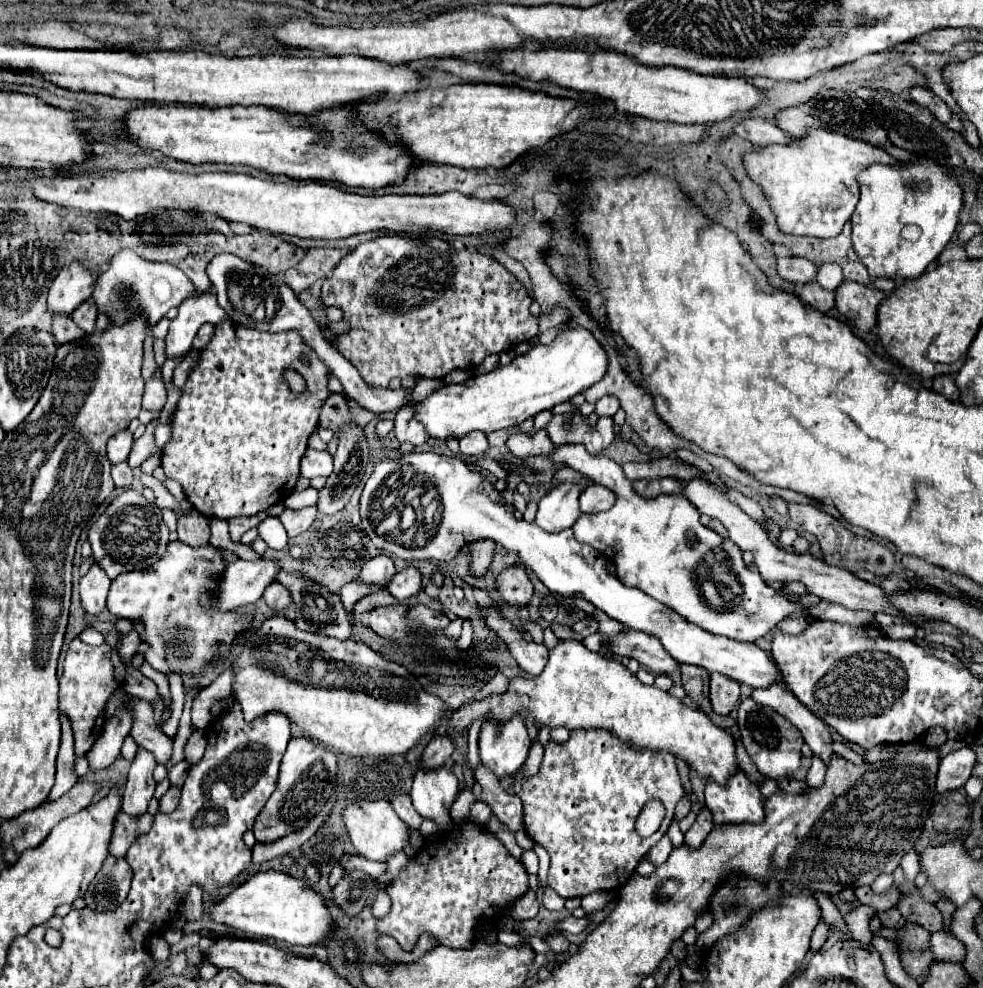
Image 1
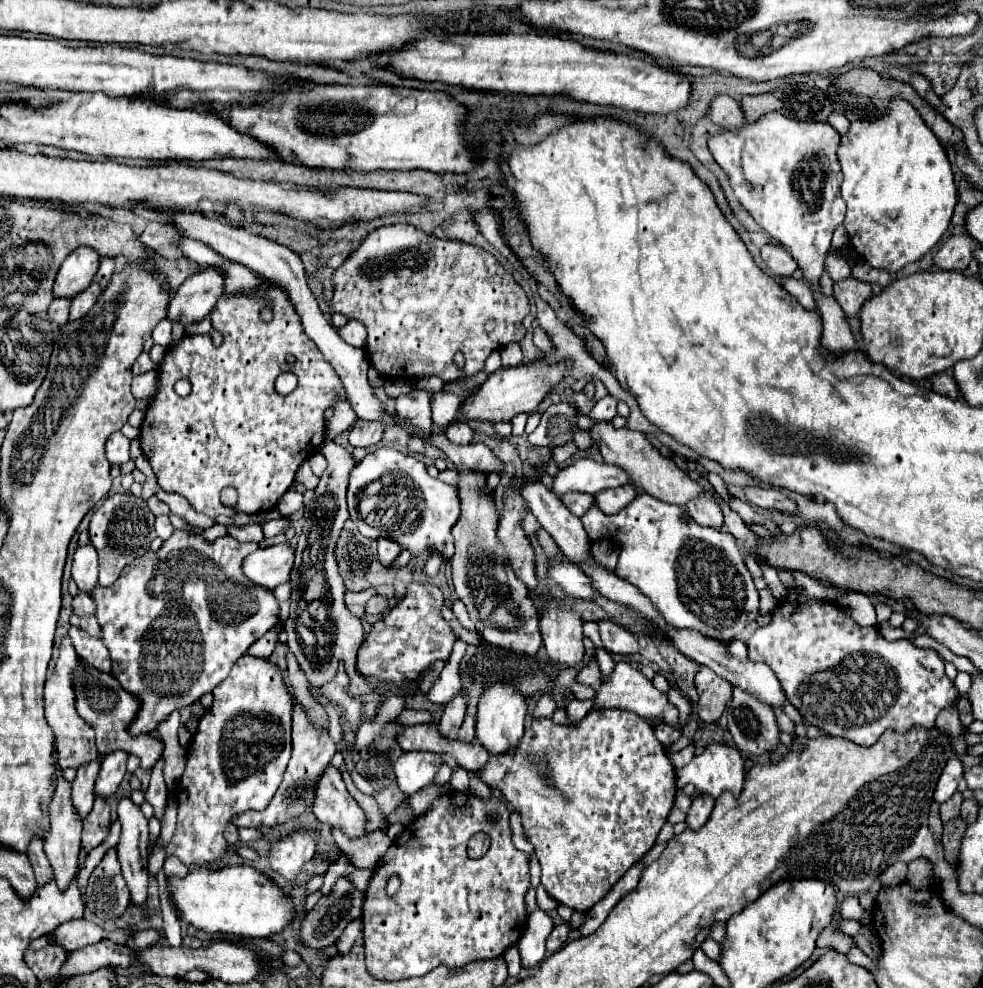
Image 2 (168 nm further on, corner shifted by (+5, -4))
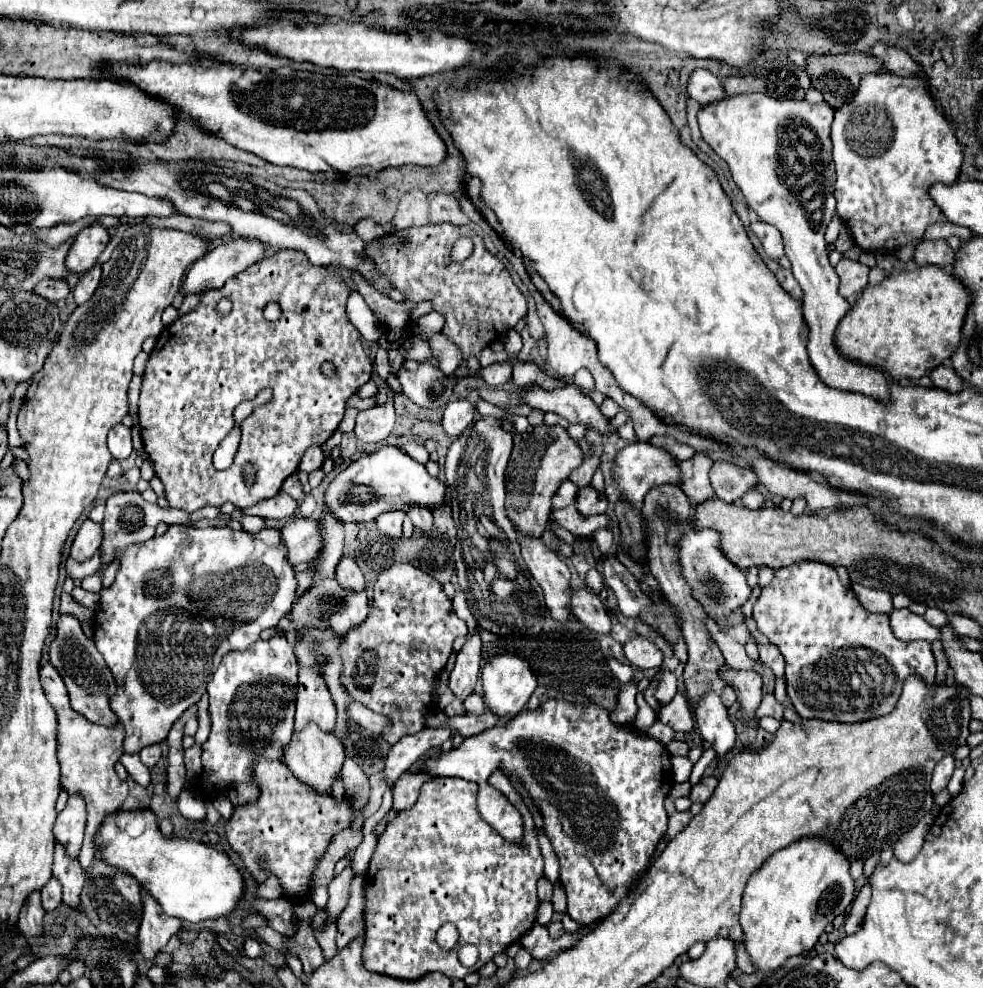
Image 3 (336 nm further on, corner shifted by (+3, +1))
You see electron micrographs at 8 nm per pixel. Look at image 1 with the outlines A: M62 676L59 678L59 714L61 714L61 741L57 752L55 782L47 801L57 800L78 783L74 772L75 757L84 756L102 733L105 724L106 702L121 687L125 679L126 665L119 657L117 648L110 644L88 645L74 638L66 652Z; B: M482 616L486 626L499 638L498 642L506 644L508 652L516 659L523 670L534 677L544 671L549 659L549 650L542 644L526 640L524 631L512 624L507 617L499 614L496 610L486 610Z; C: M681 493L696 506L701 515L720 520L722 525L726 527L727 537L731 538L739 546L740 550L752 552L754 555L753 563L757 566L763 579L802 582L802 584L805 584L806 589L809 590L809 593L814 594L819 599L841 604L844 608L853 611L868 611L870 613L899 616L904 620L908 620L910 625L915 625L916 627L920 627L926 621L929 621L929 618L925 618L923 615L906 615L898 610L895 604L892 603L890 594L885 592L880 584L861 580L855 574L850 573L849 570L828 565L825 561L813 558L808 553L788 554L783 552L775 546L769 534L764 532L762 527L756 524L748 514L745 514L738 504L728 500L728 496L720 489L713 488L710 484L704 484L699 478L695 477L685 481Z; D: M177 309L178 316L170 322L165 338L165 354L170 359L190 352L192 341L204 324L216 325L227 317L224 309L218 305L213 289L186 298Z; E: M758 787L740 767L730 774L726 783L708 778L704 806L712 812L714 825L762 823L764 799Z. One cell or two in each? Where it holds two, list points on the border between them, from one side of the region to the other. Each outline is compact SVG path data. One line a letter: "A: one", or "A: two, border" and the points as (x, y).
A: two, border (61, 717), (63, 716), (70, 724), (73, 735), (73, 753), (75, 756)
B: one
C: one
D: one
E: one

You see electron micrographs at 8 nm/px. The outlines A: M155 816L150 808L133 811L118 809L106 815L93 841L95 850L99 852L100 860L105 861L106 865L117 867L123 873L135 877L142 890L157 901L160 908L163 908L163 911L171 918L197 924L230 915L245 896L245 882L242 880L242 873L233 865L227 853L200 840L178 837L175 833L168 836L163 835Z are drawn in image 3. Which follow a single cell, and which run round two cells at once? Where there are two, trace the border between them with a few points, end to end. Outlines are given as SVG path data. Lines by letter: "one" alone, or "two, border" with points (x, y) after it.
A: one

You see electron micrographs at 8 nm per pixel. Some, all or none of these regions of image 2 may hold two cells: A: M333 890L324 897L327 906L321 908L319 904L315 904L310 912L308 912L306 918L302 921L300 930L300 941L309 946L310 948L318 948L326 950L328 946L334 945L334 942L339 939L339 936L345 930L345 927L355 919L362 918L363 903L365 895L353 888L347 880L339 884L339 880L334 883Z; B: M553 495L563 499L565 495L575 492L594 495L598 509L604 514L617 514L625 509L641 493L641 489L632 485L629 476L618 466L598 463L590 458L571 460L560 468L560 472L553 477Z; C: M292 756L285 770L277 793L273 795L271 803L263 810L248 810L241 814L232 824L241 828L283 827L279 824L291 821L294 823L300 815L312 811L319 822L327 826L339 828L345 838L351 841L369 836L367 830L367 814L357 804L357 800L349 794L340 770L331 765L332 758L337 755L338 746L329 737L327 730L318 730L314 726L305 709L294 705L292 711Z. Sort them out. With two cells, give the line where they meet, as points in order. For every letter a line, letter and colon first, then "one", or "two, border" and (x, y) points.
A: one
B: two, border (630, 483), (602, 489), (594, 495)
C: two, border (330, 765), (324, 770), (317, 783), (312, 810)

